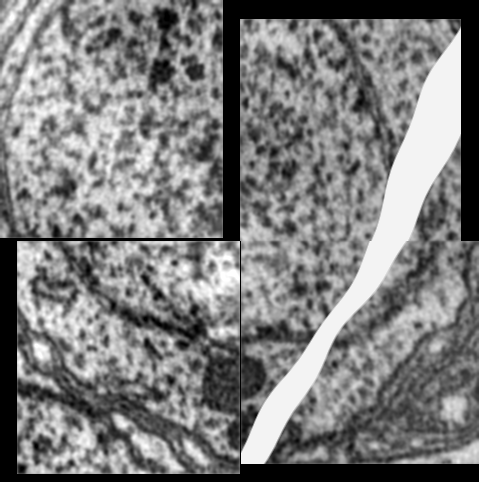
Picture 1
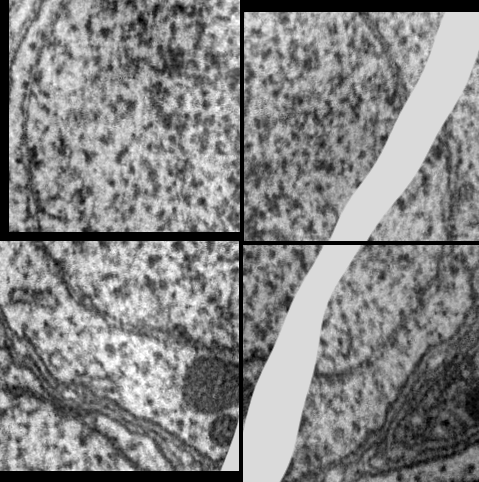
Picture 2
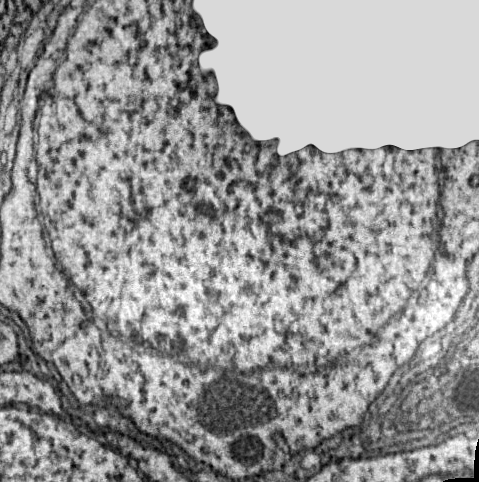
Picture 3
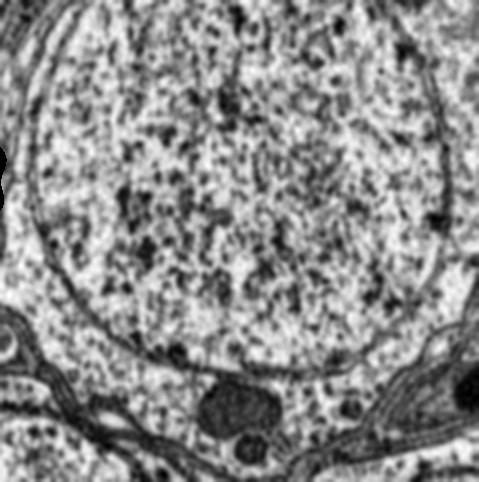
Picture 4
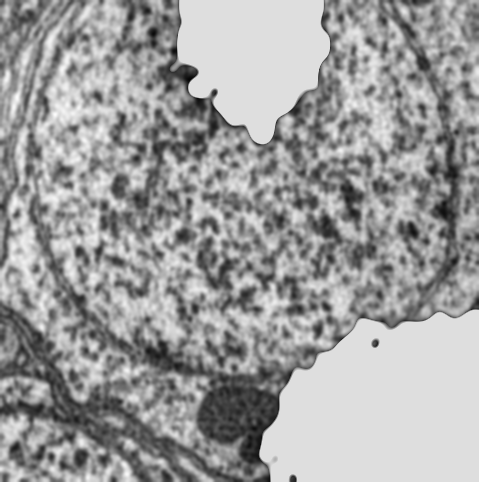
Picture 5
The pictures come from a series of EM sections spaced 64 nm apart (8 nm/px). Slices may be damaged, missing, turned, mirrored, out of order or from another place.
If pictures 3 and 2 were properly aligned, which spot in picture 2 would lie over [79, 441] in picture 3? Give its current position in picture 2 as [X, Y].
[61, 422]

